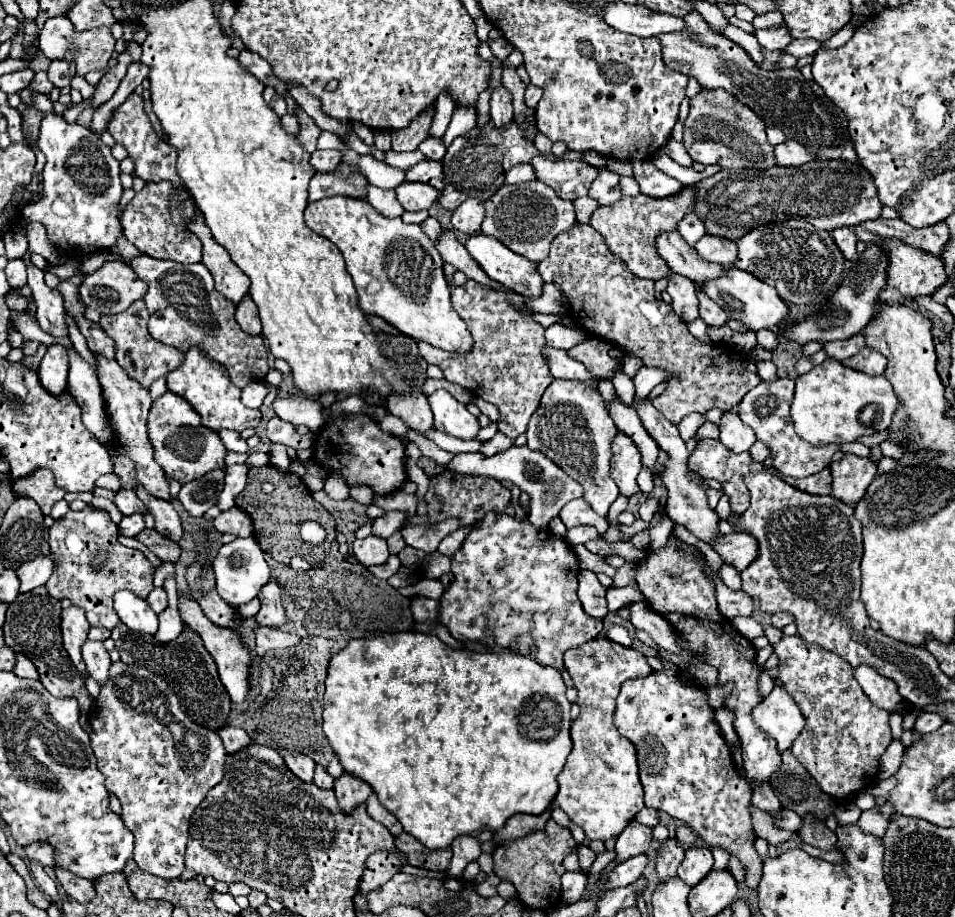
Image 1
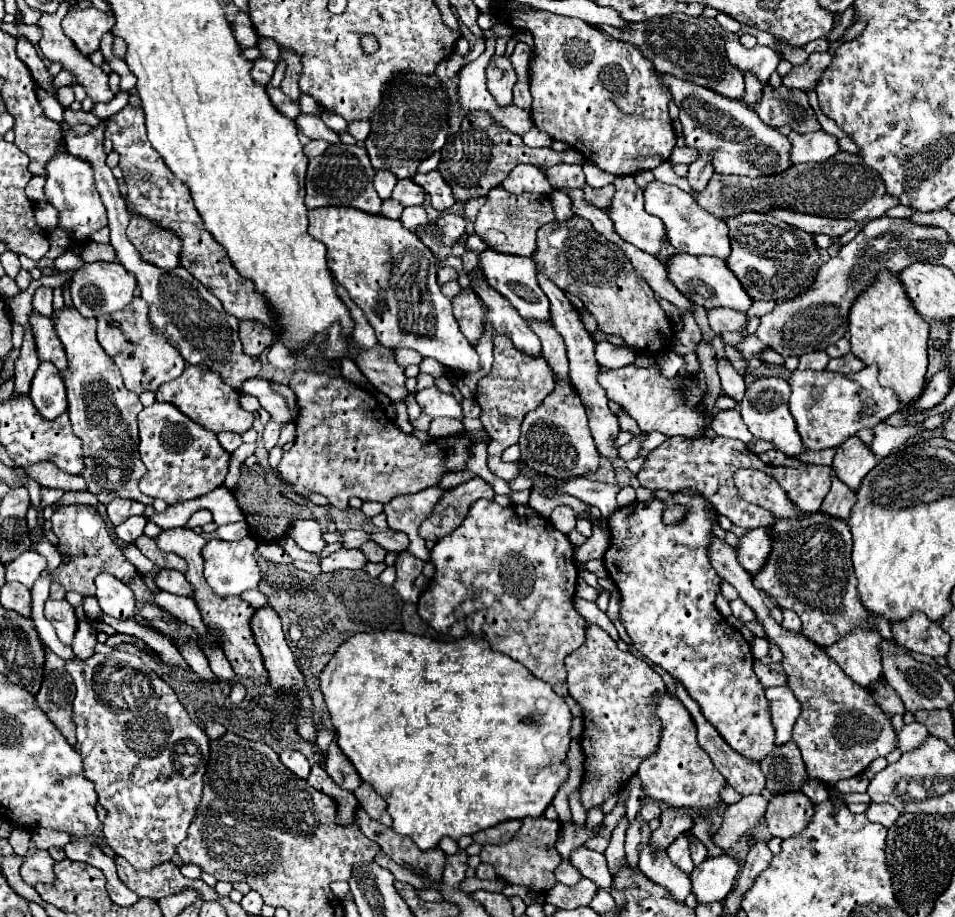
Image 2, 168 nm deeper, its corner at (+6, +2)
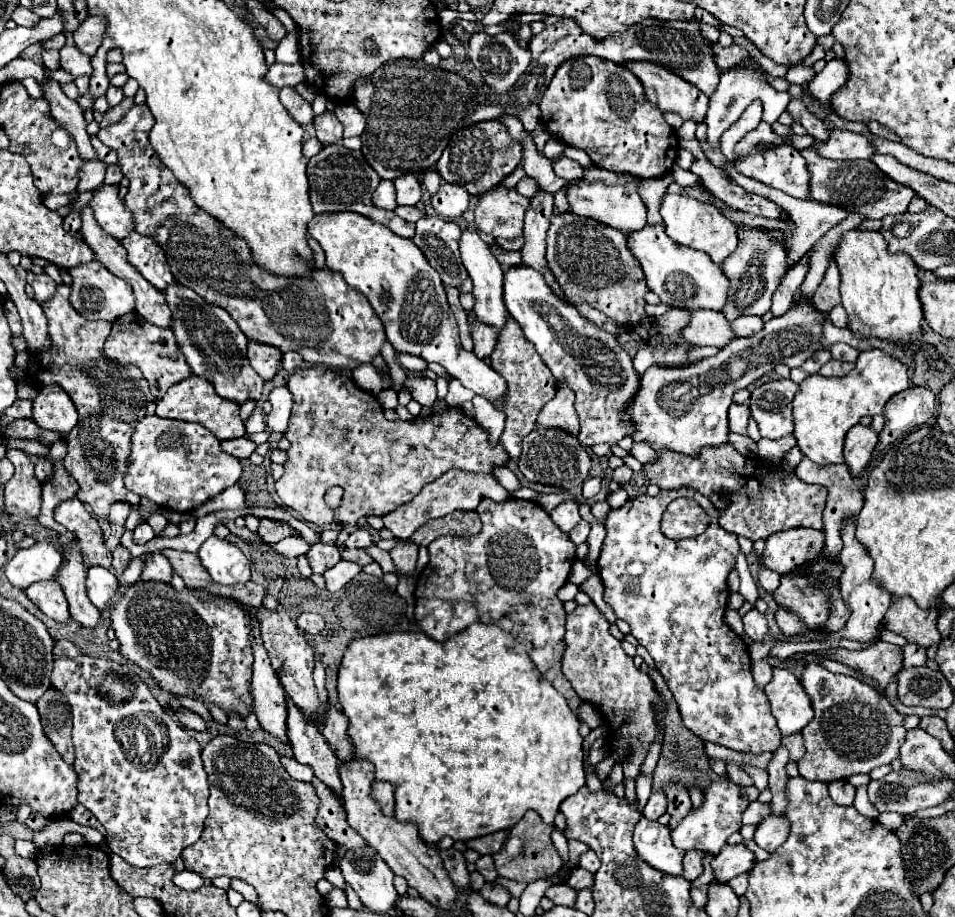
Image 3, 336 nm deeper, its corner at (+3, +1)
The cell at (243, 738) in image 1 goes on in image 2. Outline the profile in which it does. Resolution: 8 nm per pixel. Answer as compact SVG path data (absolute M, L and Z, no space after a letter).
M206 720L206 722L204 722L204 730L206 730L206 734L208 734L210 740L218 740L218 738L224 736L224 732L226 732L226 728L224 728L222 724L214 722L214 720Z

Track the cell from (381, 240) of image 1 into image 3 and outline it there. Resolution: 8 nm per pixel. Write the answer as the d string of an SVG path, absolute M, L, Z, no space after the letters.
M357 213L315 215L309 223L309 233L325 251L327 267L339 271L349 287L367 297L395 351L417 355L427 363L439 363L463 387L485 397L491 405L505 399L505 379L491 365L479 361L475 353L461 347L457 321L447 305L443 283L411 239L403 239Z

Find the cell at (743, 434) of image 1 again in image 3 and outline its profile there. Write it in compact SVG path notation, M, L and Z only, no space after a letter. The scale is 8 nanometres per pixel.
M733 403L729 407L729 429L731 429L731 433L747 435L747 423L749 423L749 407L745 403Z

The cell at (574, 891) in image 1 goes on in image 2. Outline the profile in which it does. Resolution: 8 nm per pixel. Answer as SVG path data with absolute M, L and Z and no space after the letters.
M562 860L562 862L560 862L560 866L556 868L554 876L556 876L556 880L562 882L562 884L576 884L576 882L582 878L580 872L576 872L576 868L572 868L572 864L570 864L568 860Z

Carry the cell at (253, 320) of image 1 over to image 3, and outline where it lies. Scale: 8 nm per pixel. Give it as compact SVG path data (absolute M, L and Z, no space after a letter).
M249 341L249 361L251 361L251 367L267 381L271 381L277 371L281 369L281 355L279 349L275 347L269 347L269 345L257 345L253 341Z

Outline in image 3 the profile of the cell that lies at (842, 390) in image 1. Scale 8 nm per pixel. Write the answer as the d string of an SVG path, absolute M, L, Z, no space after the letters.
M863 351L857 357L855 369L841 377L821 377L811 375L801 385L801 391L793 401L793 435L797 439L797 447L817 465L835 465L843 461L843 439L845 433L859 423L863 415L879 415L883 413L885 403L905 391L909 387L907 367L889 357L883 351Z

